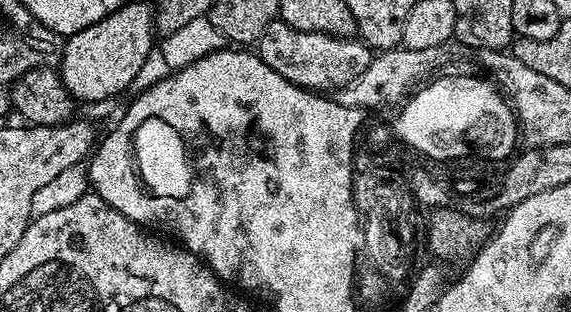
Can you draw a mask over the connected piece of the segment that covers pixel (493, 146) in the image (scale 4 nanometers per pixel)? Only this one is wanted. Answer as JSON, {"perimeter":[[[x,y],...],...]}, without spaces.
{"perimeter":[[[470,75],[439,77],[421,86],[405,102],[394,121],[393,136],[398,141],[408,139],[436,157],[459,158],[468,151],[504,155],[512,143],[512,119],[506,107],[494,97],[498,89]]]}

